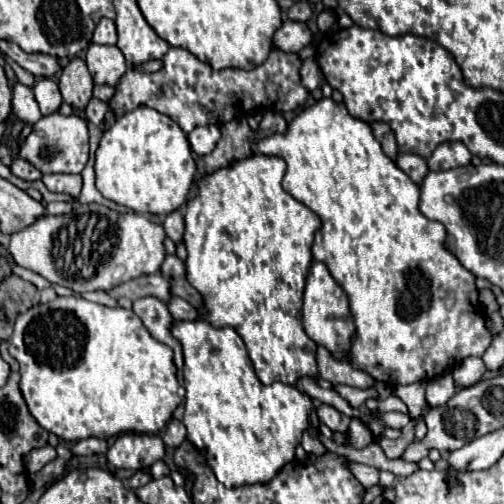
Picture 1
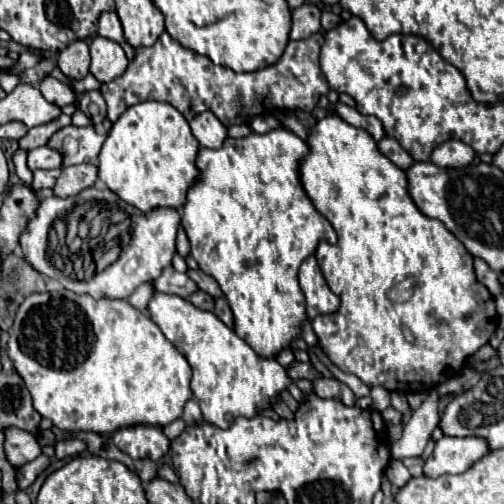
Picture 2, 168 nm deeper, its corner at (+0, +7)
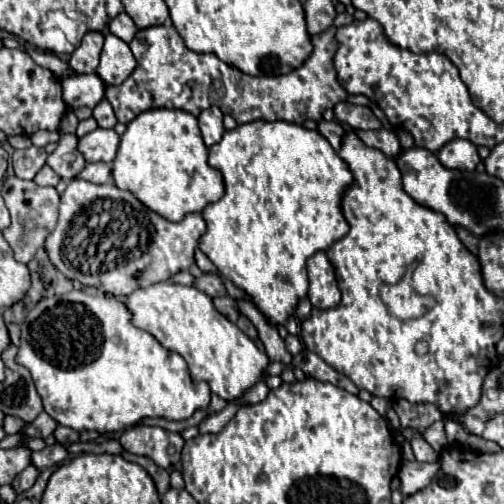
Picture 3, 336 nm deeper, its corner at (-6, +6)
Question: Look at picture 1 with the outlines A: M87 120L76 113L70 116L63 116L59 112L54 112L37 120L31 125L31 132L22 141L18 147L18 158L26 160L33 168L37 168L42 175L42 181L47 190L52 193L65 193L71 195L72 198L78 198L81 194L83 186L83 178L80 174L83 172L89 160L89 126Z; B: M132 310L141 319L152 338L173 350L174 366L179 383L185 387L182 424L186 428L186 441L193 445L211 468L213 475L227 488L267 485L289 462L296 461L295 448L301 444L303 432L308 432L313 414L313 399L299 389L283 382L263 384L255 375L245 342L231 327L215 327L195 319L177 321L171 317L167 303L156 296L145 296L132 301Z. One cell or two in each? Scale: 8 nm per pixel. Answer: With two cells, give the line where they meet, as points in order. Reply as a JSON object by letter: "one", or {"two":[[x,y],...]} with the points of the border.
{"A":{"two":[[79,175],[72,173],[49,173],[42,176]]},"B":{"two":[[174,320],[171,332],[182,347],[183,382]]}}

